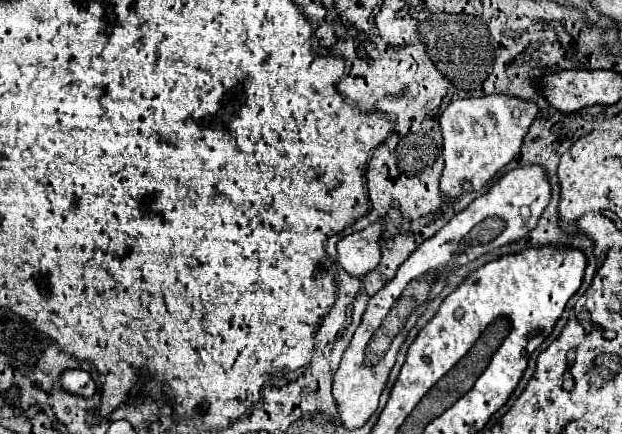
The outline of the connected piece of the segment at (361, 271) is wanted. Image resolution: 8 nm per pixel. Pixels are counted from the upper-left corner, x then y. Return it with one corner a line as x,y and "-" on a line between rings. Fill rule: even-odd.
379,219
377,225
369,225
367,229
347,235
337,243
337,261
351,277
363,279
379,267
383,239
381,225
387,225
387,221

